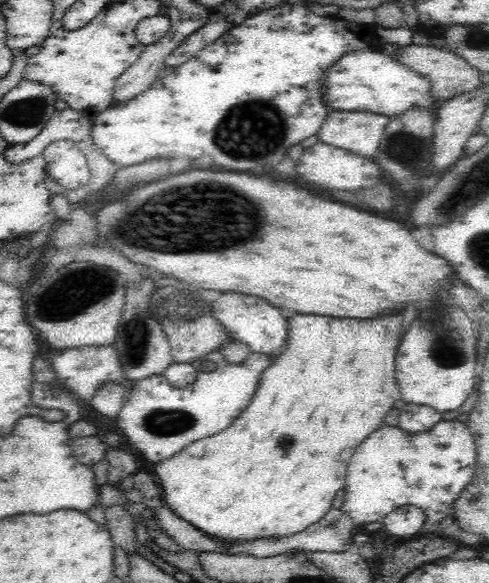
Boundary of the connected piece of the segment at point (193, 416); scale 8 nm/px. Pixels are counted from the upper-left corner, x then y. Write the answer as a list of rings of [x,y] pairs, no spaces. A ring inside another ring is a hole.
[[[222,347],[191,362],[197,375],[195,381],[183,389],[173,388],[164,382],[163,374],[135,380],[128,401],[115,418],[126,439],[147,461],[157,463],[169,459],[193,441],[217,435],[219,431],[227,429],[251,403],[259,387],[259,379],[263,371],[271,367],[273,357],[251,352],[242,364],[235,364],[224,359]],[[203,361],[213,361],[215,369],[201,371]]]

